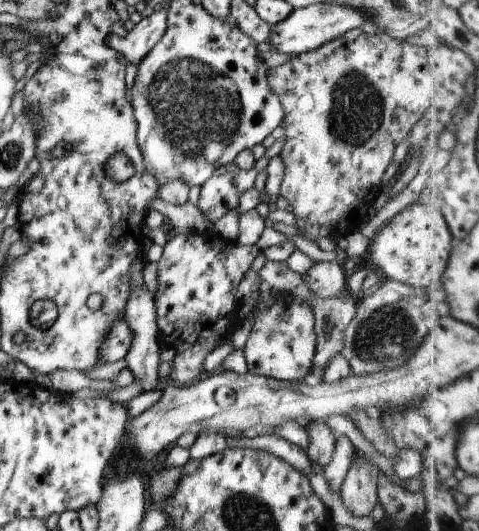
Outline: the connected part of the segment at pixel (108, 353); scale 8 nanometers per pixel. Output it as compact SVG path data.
M116 319L106 335L106 339L100 343L98 363L114 363L122 359L128 353L128 347L132 343L132 333L124 319Z

